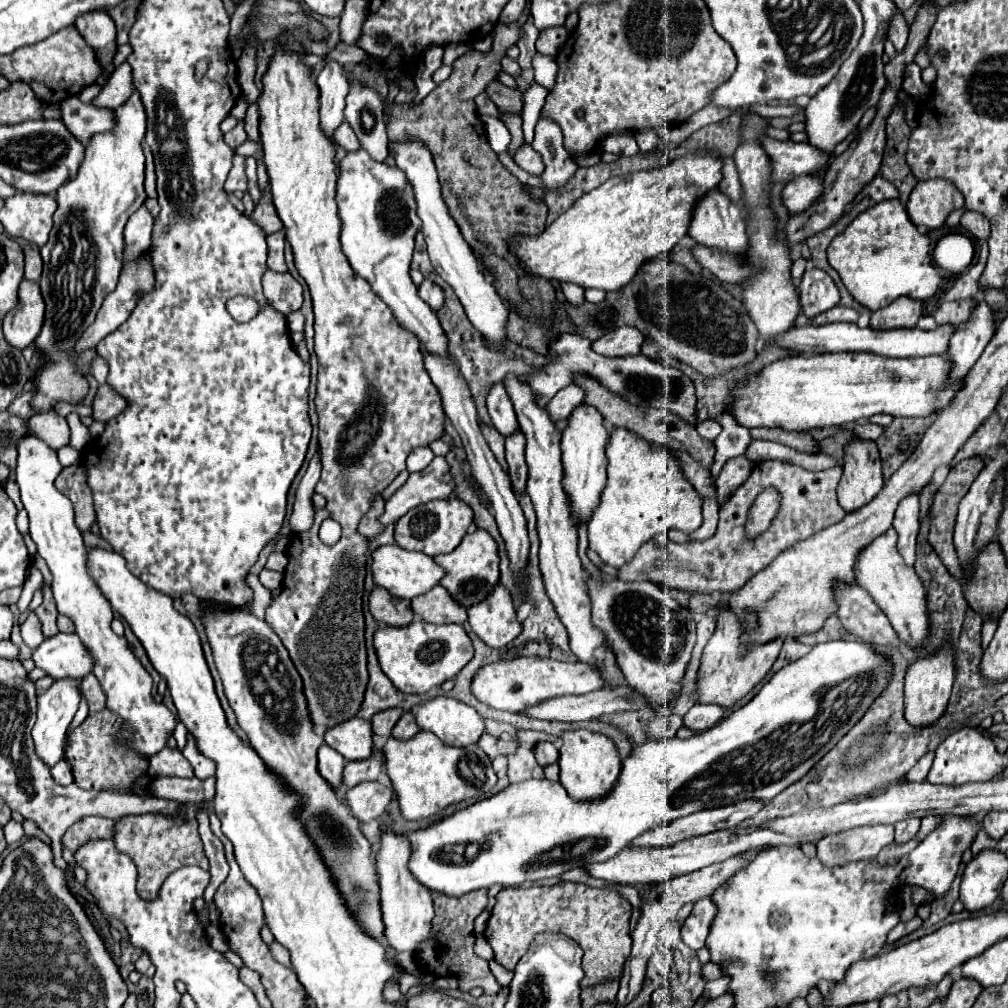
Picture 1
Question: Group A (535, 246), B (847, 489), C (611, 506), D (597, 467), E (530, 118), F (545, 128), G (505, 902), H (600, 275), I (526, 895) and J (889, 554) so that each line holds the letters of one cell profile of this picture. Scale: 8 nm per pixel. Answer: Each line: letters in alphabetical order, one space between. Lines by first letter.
A H
B
C
D
E
F
G I
J

